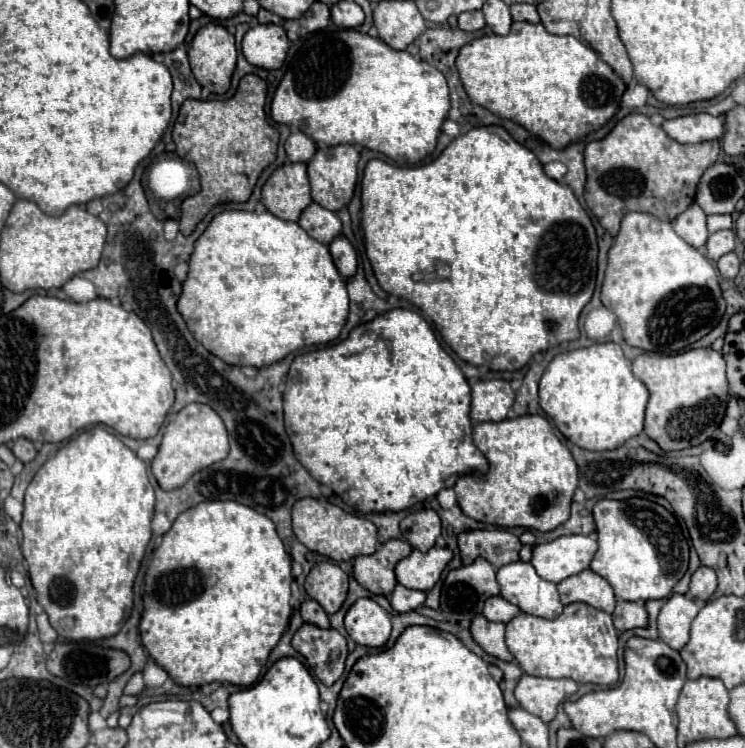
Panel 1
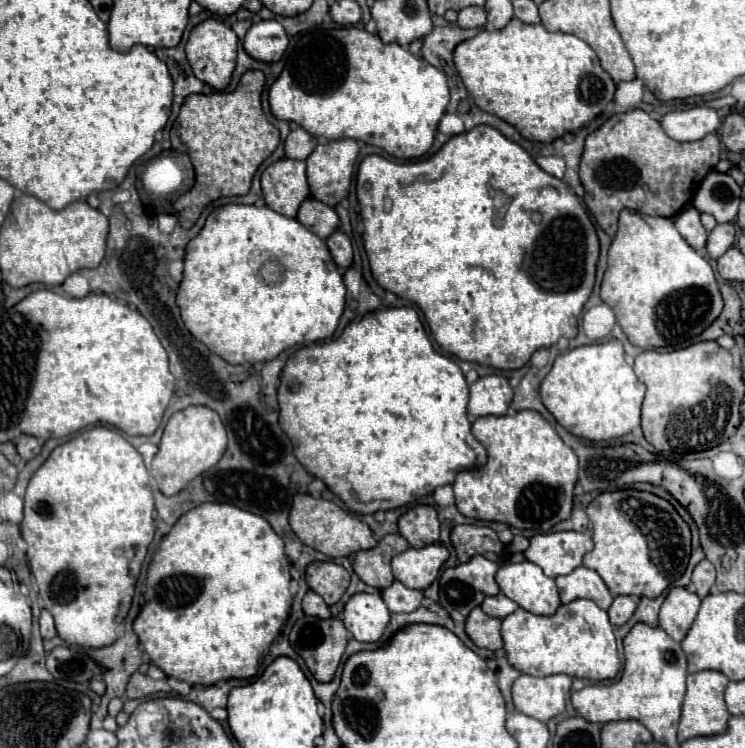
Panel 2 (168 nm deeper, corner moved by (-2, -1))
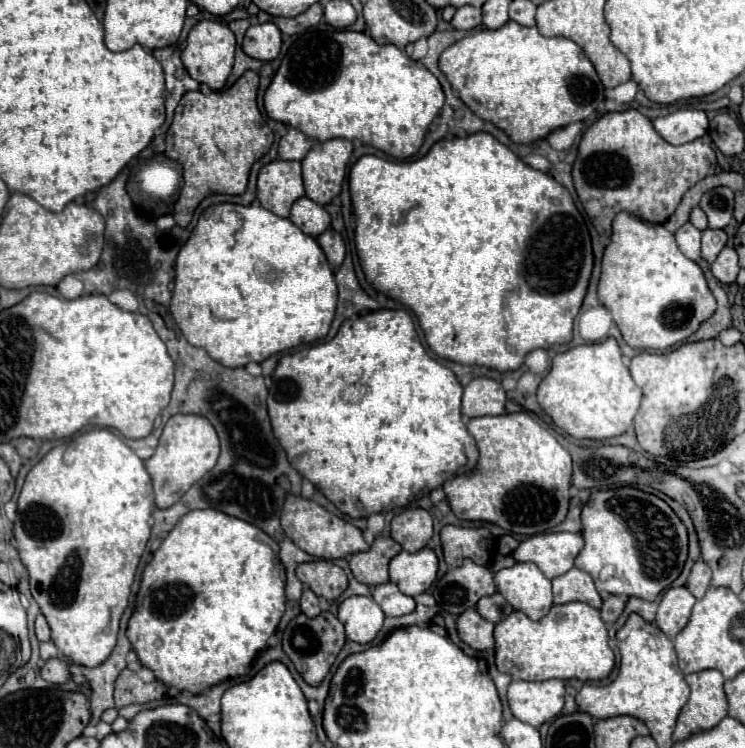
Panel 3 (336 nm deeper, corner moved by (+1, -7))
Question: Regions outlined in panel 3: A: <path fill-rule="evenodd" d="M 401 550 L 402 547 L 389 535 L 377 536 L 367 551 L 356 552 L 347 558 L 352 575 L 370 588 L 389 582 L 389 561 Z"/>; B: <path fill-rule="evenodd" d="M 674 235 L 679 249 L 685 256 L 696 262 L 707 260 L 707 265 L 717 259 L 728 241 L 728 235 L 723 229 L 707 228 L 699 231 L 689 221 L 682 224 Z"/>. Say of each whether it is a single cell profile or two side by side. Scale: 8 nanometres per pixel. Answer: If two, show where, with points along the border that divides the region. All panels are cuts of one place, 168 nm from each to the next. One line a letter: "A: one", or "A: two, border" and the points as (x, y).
A: one
B: two, border (701, 231), (699, 250), (701, 259)

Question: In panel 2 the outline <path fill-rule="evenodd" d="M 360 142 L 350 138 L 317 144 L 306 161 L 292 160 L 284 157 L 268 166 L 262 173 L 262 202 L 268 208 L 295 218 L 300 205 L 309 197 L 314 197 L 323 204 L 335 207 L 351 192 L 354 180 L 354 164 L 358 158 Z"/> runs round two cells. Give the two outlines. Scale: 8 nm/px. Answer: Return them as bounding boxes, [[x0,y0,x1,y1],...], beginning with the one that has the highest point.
[[305,138,360,207],[262,157,311,218]]

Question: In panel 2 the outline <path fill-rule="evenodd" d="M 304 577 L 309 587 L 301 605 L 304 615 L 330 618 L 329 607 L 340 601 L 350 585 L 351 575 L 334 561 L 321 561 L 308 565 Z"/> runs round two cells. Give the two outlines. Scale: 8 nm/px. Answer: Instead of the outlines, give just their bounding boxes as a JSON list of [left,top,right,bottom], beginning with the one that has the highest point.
[[304,561,351,607],[302,590,331,619]]

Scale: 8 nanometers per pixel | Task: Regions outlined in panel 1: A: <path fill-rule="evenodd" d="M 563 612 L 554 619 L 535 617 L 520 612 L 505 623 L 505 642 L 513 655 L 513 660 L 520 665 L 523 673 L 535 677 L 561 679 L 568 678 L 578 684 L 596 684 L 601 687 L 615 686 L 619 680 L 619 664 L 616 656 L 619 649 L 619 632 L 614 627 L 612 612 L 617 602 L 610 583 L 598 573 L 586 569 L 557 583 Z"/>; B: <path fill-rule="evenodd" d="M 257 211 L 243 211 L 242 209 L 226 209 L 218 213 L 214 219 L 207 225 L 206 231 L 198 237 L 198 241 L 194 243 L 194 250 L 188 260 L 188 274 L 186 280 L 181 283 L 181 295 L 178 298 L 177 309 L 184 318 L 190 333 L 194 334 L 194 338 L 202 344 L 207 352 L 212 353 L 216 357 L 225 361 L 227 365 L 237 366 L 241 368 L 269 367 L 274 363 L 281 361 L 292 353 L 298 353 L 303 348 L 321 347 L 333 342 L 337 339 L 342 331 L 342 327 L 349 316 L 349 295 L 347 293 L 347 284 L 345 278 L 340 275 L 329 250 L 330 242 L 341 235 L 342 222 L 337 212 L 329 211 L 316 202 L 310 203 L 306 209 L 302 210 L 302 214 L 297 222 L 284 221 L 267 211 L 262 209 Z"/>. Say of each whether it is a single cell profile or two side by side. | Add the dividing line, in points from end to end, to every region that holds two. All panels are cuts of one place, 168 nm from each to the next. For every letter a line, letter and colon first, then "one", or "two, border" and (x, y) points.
A: two, border (563, 606), (570, 602), (585, 602), (610, 614)
B: two, border (297, 221), (313, 238), (328, 246)

